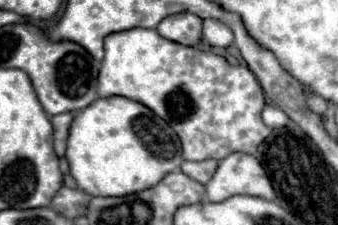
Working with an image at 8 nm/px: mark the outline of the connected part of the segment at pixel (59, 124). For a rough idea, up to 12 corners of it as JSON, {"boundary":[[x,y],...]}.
{"boundary":[[72,114],[50,118],[54,126],[54,150],[58,156],[66,152],[68,128]]}

